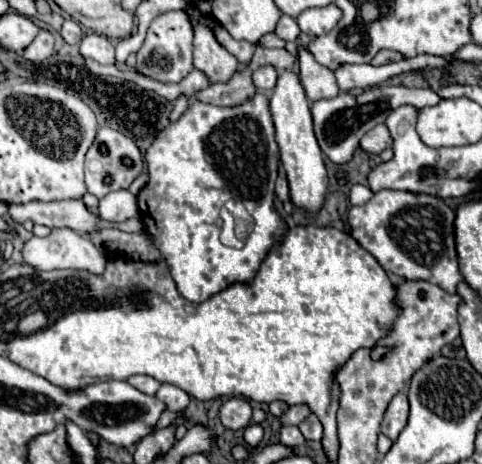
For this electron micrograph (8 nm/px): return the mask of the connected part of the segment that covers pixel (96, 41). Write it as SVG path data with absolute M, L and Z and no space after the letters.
M90 33L80 41L80 53L84 59L94 59L102 65L114 63L114 45L108 37Z

